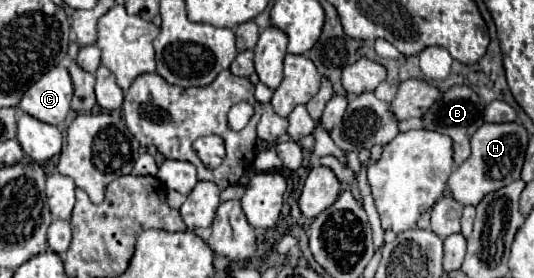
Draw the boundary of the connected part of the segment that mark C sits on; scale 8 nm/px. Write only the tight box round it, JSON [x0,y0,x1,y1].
[20,67,72,125]

